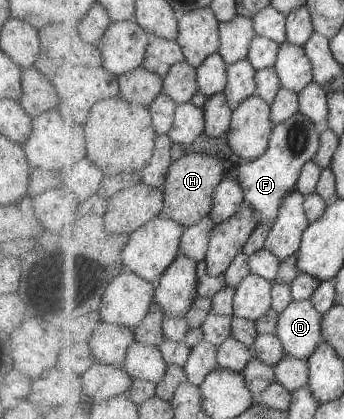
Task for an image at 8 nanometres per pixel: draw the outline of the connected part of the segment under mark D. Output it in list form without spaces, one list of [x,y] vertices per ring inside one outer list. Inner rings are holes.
[[[311,299],[294,301],[280,313],[277,335],[287,355],[308,360],[321,344],[326,343],[322,319]]]

